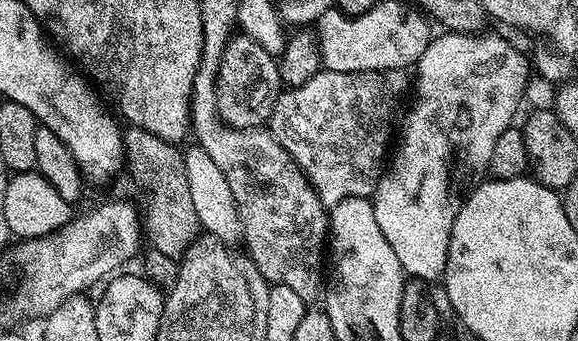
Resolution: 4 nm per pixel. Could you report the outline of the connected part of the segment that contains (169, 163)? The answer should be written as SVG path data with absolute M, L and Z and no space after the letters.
M129 127L124 132L124 159L126 172L142 191L148 192L148 198L142 203L142 224L147 241L149 238L164 257L178 260L202 230L191 200L181 151L149 131Z

